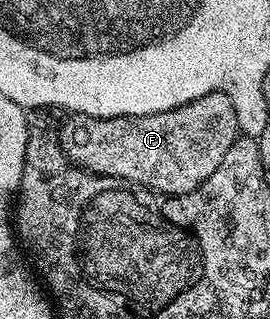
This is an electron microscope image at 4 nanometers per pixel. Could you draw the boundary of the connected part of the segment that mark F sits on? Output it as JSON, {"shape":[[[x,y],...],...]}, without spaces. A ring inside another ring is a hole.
{"shape":[[[219,91],[155,115],[125,115],[101,119],[71,114],[66,120],[61,120],[58,129],[58,140],[64,153],[78,167],[91,171],[93,175],[107,175],[129,183],[139,183],[141,187],[147,187],[149,191],[156,191],[160,195],[192,193],[192,189],[208,181],[208,177],[212,177],[212,173],[216,173],[216,169],[227,162],[231,154],[230,146],[237,139],[240,139],[240,132],[236,109],[230,98]]]}

